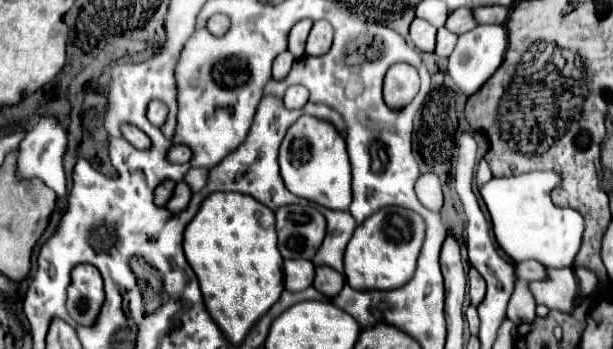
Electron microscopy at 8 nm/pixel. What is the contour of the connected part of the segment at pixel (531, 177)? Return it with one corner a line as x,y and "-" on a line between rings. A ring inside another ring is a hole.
528,172
520,176
490,178
480,196
490,212
492,228
496,228
496,240
500,248
512,260
538,260
546,268
572,266
572,260
580,248
584,220
576,210
564,208
564,224
554,226
554,202
550,190
556,188
558,176
554,172

